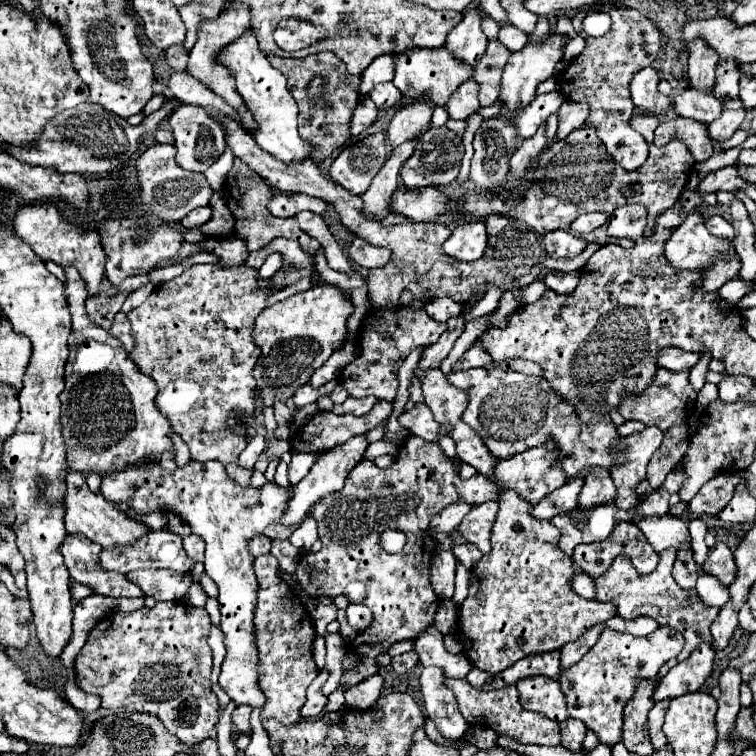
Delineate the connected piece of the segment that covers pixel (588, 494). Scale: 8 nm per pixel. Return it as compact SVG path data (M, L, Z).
M592 467L592 471L584 477L584 487L580 493L580 507L596 507L610 503L616 497L614 481L610 471L604 467Z

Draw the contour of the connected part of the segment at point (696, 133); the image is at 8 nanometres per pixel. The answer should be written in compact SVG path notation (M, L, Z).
M676 117L676 119L664 121L656 129L654 145L658 145L658 147L668 145L674 135L680 137L688 145L688 149L692 151L692 155L694 155L694 159L698 163L712 155L712 141L706 135L706 127L702 123L692 121L692 119L684 119L684 117Z

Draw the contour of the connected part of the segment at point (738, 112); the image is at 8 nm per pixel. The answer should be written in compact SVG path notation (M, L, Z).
M740 97L736 99L724 99L722 101L722 115L710 123L710 137L712 141L724 141L728 139L744 121L746 109Z

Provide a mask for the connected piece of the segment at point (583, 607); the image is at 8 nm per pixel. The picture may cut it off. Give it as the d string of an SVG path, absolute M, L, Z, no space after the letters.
M504 489L498 497L498 503L500 511L492 527L492 551L484 555L470 573L470 593L468 599L460 605L458 627L454 633L456 639L464 643L466 655L472 661L472 665L490 675L498 675L500 671L508 669L510 665L514 665L530 653L558 651L564 643L578 639L590 627L606 623L610 617L616 615L616 609L610 603L582 599L570 589L574 563L568 555L560 551L560 531L550 521L536 519L532 515L532 505L512 489Z

